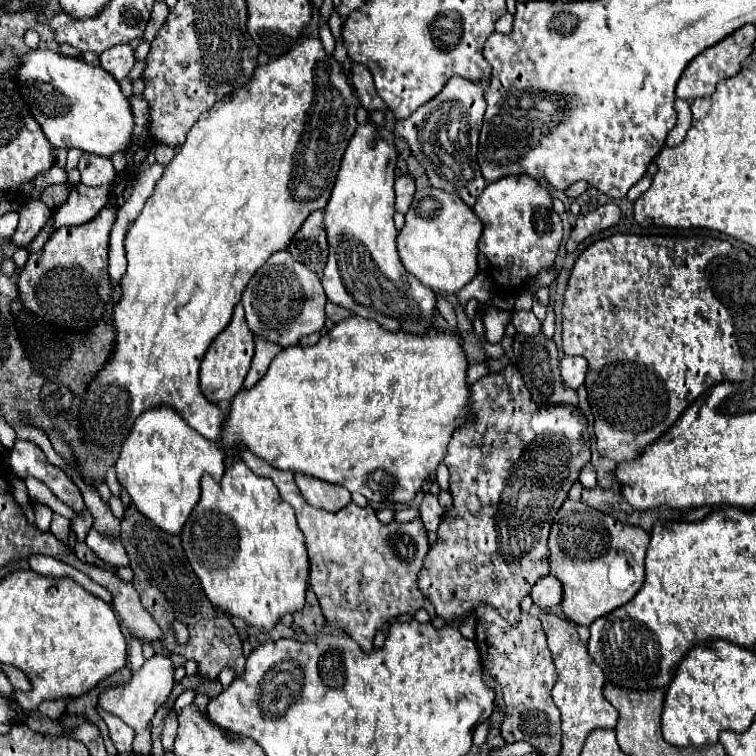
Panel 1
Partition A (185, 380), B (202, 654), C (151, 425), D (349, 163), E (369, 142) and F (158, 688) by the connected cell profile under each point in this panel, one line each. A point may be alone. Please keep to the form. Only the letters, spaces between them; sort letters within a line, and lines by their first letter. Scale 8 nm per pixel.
A
B
C
D E
F

